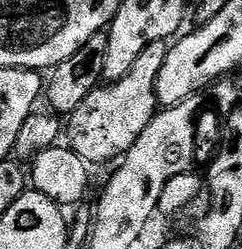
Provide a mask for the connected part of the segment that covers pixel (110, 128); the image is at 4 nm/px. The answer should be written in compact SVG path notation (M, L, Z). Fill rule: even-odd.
M154 42L137 56L137 64L119 82L101 84L77 108L65 122L65 138L69 149L88 164L111 162L122 159L123 155L137 144L137 136L155 118L159 101L155 95L157 76L161 64L165 64L169 46L167 42Z

